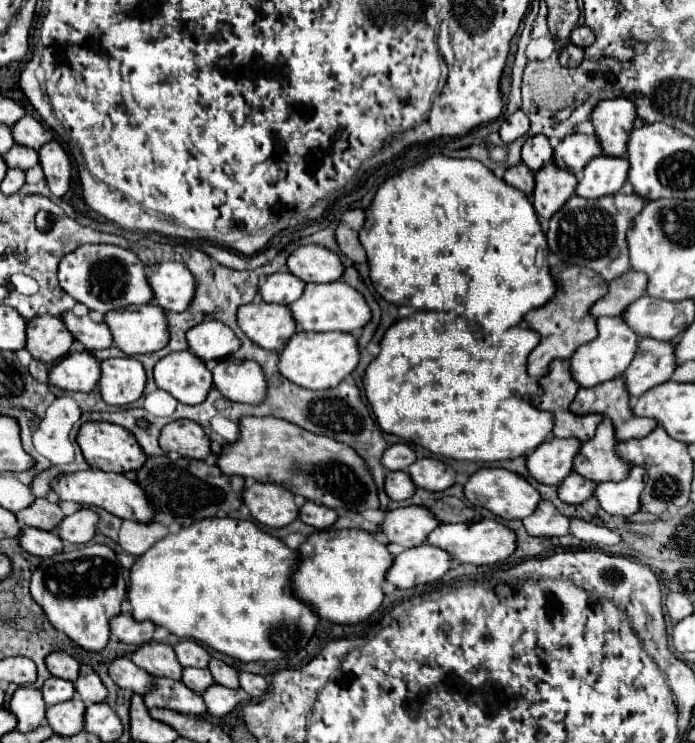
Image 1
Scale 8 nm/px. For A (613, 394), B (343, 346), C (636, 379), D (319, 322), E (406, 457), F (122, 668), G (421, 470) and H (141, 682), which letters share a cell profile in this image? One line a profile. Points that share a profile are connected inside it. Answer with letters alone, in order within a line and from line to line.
A
B
C
D
E
F H
G

